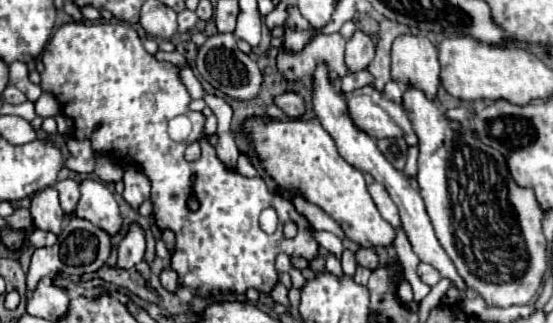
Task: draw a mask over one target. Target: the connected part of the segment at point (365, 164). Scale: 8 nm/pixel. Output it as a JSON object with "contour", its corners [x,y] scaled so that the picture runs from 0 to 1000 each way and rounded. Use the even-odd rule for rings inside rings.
{"contour":[[[575,198],[571,217],[568,217],[568,229],[564,229],[564,322],[568,322],[568,347],[571,347],[575,372],[579,372],[579,384],[582,384],[586,402],[604,427],[615,483],[618,483],[629,508],[637,508],[640,520],[647,520],[651,533],[673,539],[676,557],[687,563],[687,570],[702,588],[705,613],[709,613],[709,619],[716,625],[716,638],[720,638],[723,681],[727,681],[727,706],[731,706],[731,718],[734,718],[734,731],[738,731],[738,743],[741,743],[741,755],[745,755],[749,786],[752,786],[763,811],[785,824],[785,830],[799,848],[799,861],[817,867],[817,885],[821,885],[821,892],[828,892],[828,898],[835,898],[835,904],[846,904],[843,873],[832,861],[832,848],[828,848],[821,811],[814,811],[810,786],[803,780],[803,768],[796,762],[796,749],[792,749],[792,737],[788,737],[788,724],[785,724],[785,706],[781,706],[781,693],[778,693],[778,675],[774,675],[774,663],[770,663],[770,650],[767,650],[763,607],[759,607],[749,582],[741,582],[734,545],[731,545],[727,533],[720,533],[720,526],[691,483],[691,471],[680,458],[680,440],[676,440],[658,402],[651,402],[651,396],[637,378],[633,347],[629,347],[629,328],[626,328],[626,297],[622,297],[622,285],[618,285],[611,266],[604,266],[604,248],[597,241],[590,198]]]}

